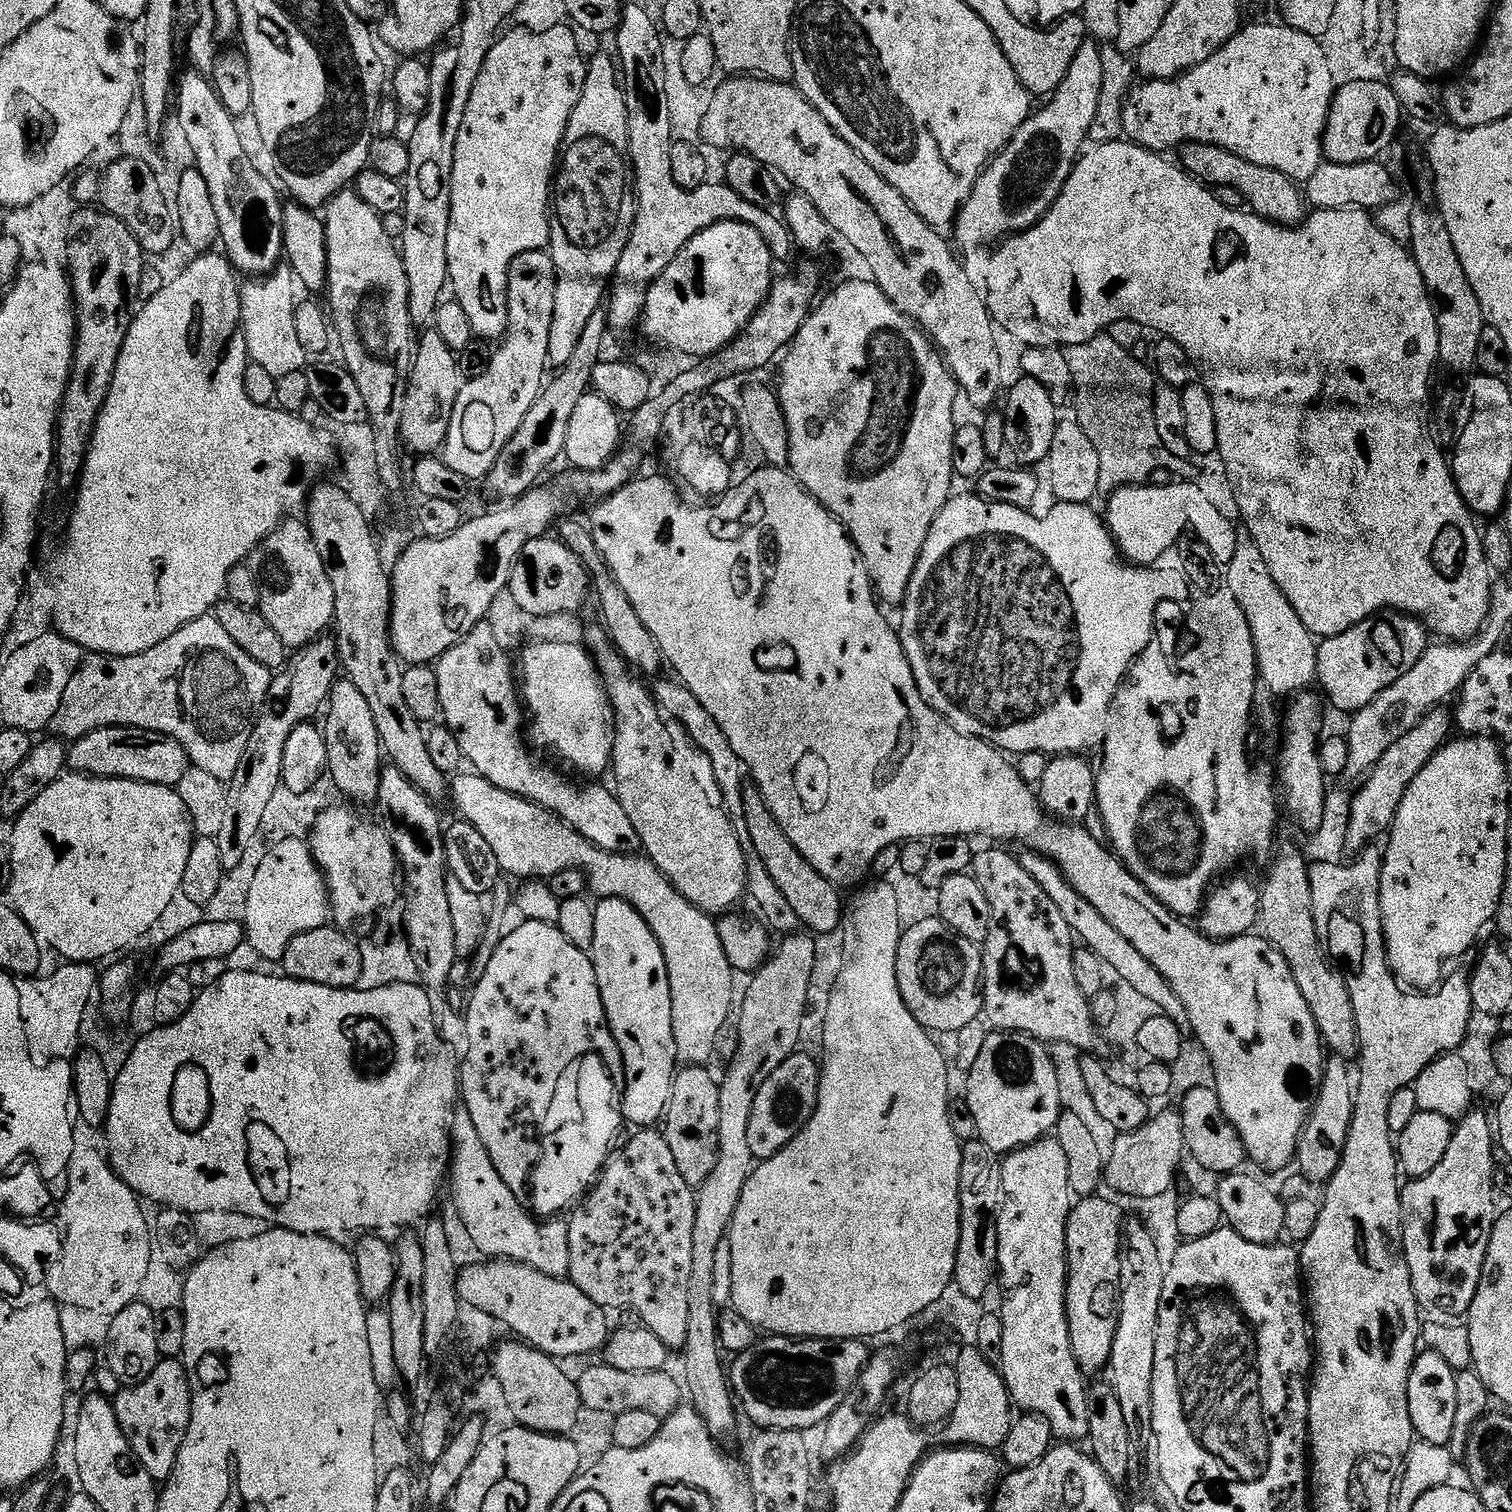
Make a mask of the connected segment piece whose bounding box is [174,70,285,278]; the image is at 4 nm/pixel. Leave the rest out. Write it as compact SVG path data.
M189 70L185 76L183 73L178 80L174 112L180 115L184 140L196 159L193 160L194 166L202 178L206 178L206 186L210 186L210 198L214 198L214 210L220 223L220 244L232 261L232 267L237 273L252 278L268 275L278 267L284 256L282 218L285 201L280 200L276 193L277 185L272 185L266 178L268 176L255 169L246 156L239 137L241 125L223 105L209 77L195 70Z

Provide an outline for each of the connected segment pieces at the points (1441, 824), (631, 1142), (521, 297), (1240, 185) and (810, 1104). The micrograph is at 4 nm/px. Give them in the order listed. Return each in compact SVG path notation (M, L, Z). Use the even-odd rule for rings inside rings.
M1487 736L1456 739L1449 739L1443 748L1439 748L1434 758L1418 770L1418 778L1410 782L1387 837L1388 849L1385 847L1382 852L1380 909L1384 948L1388 951L1388 964L1393 972L1405 985L1416 990L1435 989L1445 975L1444 963L1470 951L1480 931L1495 921L1506 866L1510 863L1508 768L1500 753L1501 745Z
M636 1130L633 1136L621 1143L609 1155L607 1164L604 1165L597 1181L592 1185L587 1196L575 1209L572 1220L567 1221L568 1226L568 1275L572 1281L590 1302L598 1307L611 1310L611 1308L629 1308L637 1316L639 1323L649 1328L658 1338L662 1338L664 1345L670 1350L682 1350L686 1346L686 1330L690 1327L690 1265L694 1263L694 1218L696 1217L696 1192L688 1185L686 1178L678 1174L678 1162L674 1162L674 1154L666 1142L663 1131L660 1130Z
M544 250L518 254L506 273L506 295L508 328L501 348L491 353L486 371L460 389L442 449L446 466L468 482L487 477L518 426L522 426L522 418L526 418L530 406L534 406L546 387L544 371L550 368L550 322L554 322L556 297L556 267L551 255Z
M1192 143L1188 151L1190 152L1184 156L1183 167L1195 179L1216 188L1227 188L1238 194L1240 192L1250 199L1249 207L1255 215L1285 226L1299 225L1307 217L1308 208L1301 189L1299 192L1297 183L1282 175L1281 172L1270 170L1268 167L1254 166L1253 163L1246 162L1245 159L1210 144Z
M797 1054L786 1058L774 1074L758 1086L754 1098L754 1110L750 1110L750 1130L746 1130L746 1138L750 1141L750 1150L757 1161L768 1160L778 1150L782 1150L806 1125L816 1109L818 1090L820 1089L821 1065L816 1064L808 1056Z

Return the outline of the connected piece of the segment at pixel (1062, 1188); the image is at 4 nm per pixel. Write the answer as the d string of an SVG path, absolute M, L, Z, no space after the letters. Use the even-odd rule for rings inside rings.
M1054 1138L1035 1140L1034 1143L1020 1148L1017 1152L1007 1153L1003 1157L1000 1170L1002 1178L1002 1190L1004 1195L1000 1202L1000 1217L998 1218L998 1284L1008 1291L1008 1297L1004 1300L1004 1305L998 1309L998 1315L1002 1322L1002 1358L998 1365L998 1371L1004 1377L1004 1384L1008 1388L1008 1394L1012 1397L1012 1403L1017 1409L1028 1414L1035 1414L1046 1418L1052 1427L1052 1435L1060 1442L1080 1442L1087 1437L1090 1430L1090 1410L1088 1409L1088 1388L1084 1380L1086 1374L1080 1368L1080 1362L1076 1359L1076 1351L1072 1348L1072 1329L1066 1310L1066 1290L1068 1289L1068 1247L1066 1246L1066 1226L1068 1216L1074 1207L1074 1193L1068 1181L1068 1165L1066 1154L1062 1146Z

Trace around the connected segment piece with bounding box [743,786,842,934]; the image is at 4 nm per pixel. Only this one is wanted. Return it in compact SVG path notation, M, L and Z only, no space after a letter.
M748 786L744 792L744 828L746 836L748 831L748 836L752 839L751 851L762 862L762 866L766 866L766 874L774 878L778 890L786 894L786 902L790 902L794 914L798 914L801 925L812 934L832 932L835 928L837 931L842 924L841 893L836 885L822 878L822 874L818 874L818 870L814 870L814 866L810 866L810 862L806 862L802 854L798 854L790 838L786 838L782 826L778 826L774 814L770 814L759 788L755 786Z

